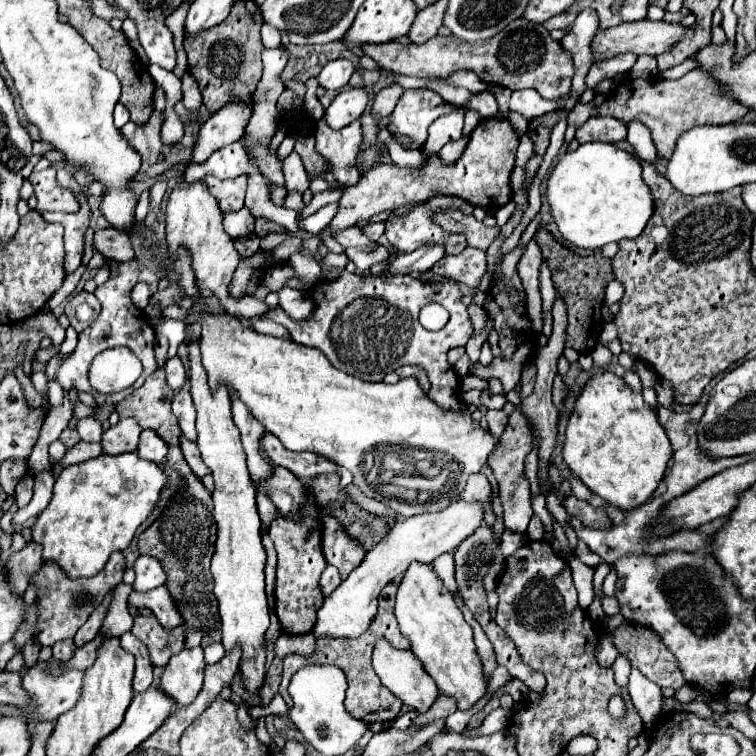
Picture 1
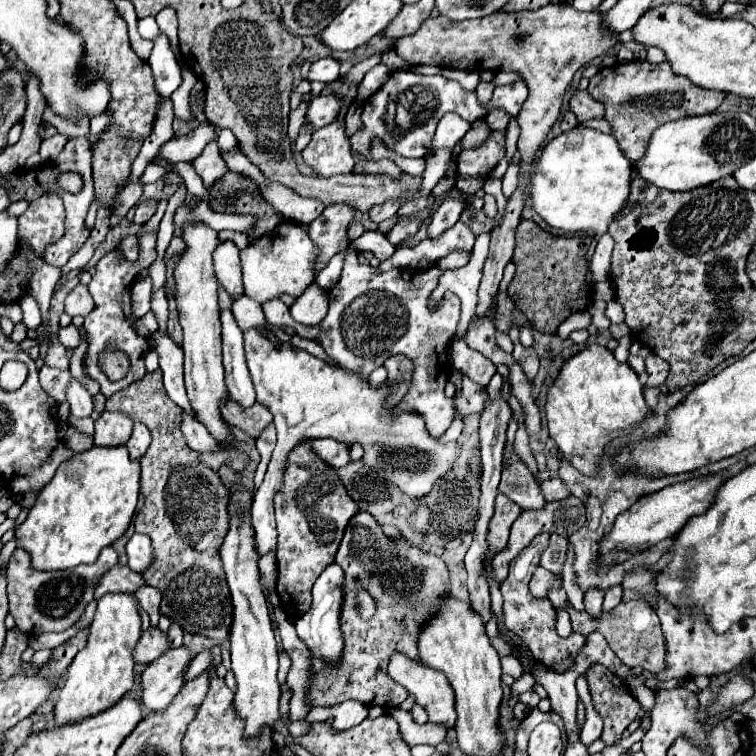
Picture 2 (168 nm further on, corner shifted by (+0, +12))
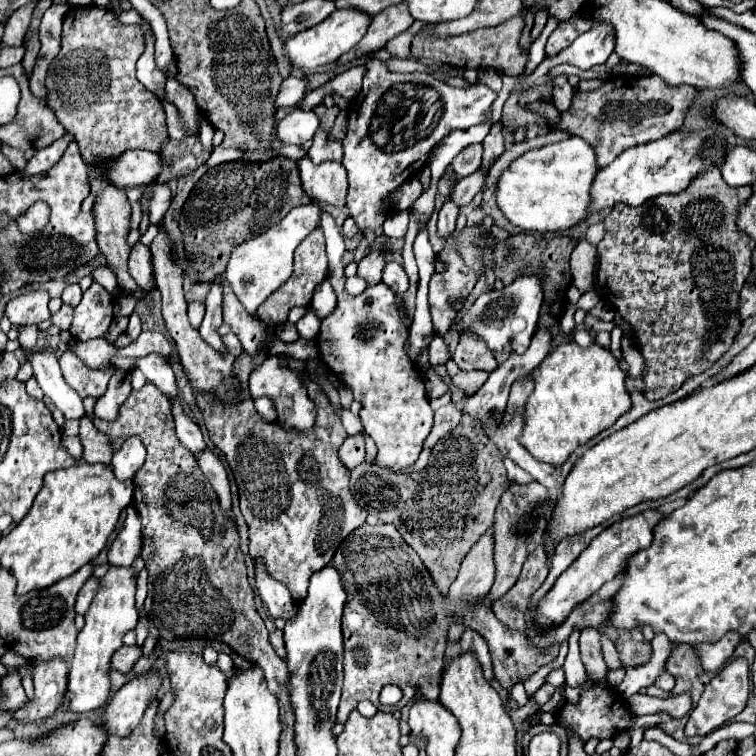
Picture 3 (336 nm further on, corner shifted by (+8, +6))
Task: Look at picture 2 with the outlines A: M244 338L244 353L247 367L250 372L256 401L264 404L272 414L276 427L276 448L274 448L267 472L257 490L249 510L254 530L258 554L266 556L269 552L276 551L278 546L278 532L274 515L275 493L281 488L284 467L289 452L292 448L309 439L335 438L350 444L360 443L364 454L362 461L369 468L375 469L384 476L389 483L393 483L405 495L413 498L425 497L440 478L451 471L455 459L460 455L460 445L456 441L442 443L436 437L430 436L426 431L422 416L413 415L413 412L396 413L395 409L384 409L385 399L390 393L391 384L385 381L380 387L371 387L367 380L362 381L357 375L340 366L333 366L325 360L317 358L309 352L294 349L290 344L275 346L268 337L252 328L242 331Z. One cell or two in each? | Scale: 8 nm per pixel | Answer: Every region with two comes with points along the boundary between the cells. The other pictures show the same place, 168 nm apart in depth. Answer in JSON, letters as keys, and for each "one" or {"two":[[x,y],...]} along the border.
{"A":"one"}

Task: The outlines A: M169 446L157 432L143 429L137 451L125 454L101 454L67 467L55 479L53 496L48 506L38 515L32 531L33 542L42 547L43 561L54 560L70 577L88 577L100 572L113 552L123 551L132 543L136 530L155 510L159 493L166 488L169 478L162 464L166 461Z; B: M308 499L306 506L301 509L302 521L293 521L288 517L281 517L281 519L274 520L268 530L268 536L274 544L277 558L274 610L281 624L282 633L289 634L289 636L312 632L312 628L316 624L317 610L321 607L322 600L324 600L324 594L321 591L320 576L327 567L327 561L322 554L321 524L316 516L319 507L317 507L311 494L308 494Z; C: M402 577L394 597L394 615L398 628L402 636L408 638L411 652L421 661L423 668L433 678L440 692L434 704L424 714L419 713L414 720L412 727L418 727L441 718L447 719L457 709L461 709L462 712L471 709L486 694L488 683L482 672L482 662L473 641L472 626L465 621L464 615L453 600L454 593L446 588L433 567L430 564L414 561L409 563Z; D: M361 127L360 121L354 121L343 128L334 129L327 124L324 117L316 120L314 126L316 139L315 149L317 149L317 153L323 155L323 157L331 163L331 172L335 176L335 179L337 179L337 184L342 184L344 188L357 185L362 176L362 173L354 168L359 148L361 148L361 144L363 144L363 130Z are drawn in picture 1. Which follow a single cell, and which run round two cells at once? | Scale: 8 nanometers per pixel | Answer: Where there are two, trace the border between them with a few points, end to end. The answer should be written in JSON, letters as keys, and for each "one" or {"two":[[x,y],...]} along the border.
{"A":{"two":[[137,450],[141,457],[161,465]]},"B":"one","C":{"two":[[440,693],[451,695],[456,700],[458,708]]},"D":"one"}

